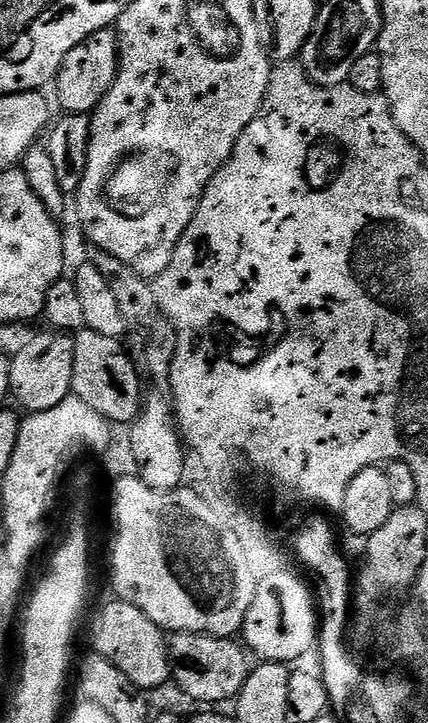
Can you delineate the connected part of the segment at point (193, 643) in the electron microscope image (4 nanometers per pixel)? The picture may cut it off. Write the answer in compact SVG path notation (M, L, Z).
M173 632L167 637L168 661L172 663L171 679L192 700L204 704L200 706L216 706L212 704L224 704L235 701L236 696L242 690L250 671L250 656L247 651L235 639L226 636L208 636L205 632Z

